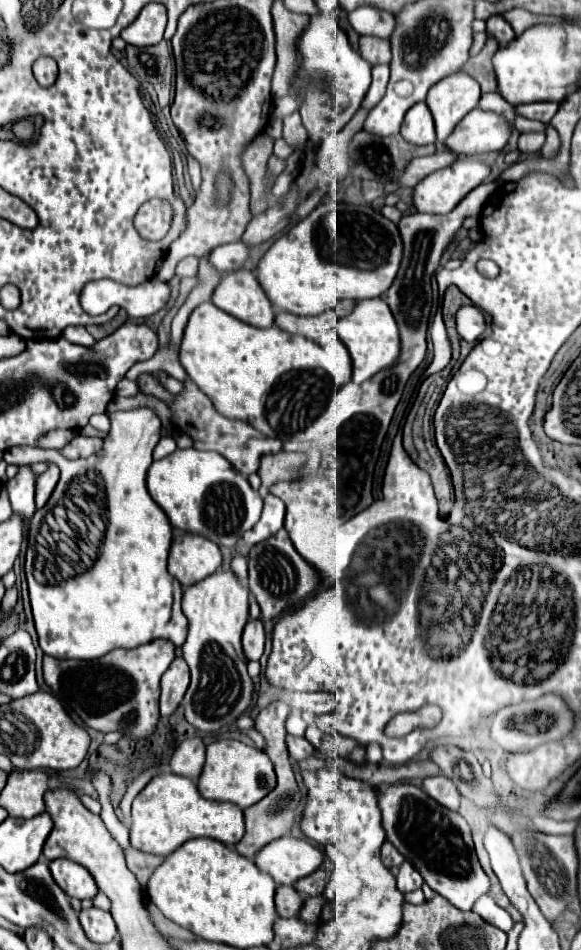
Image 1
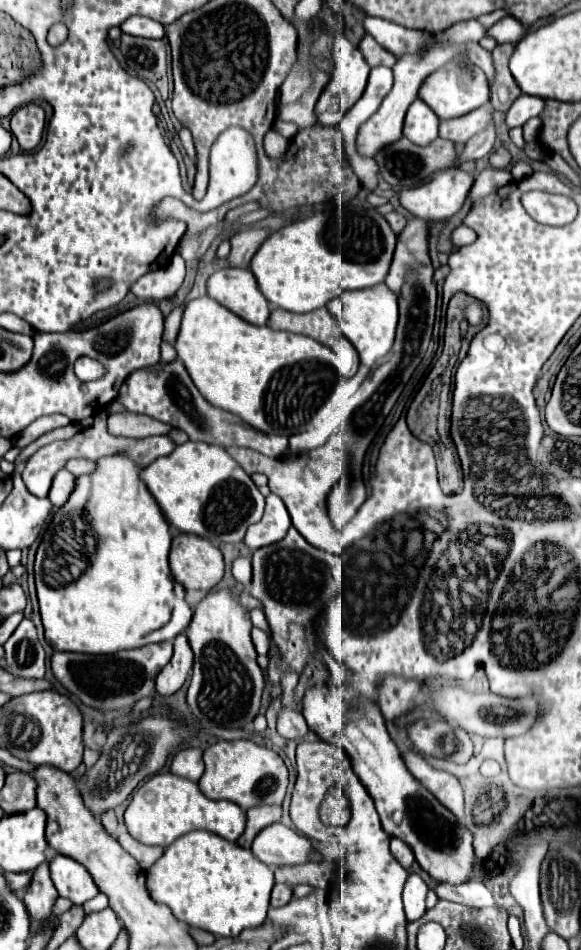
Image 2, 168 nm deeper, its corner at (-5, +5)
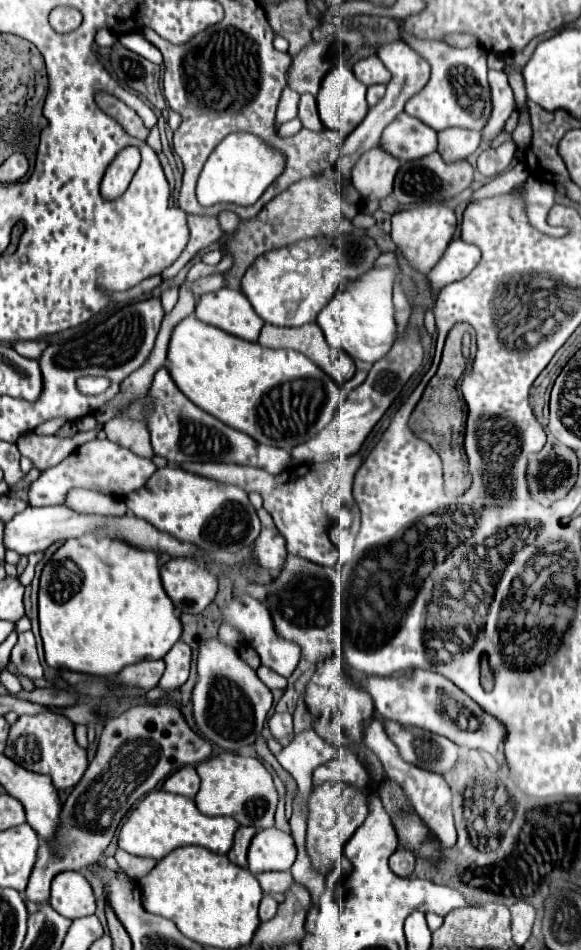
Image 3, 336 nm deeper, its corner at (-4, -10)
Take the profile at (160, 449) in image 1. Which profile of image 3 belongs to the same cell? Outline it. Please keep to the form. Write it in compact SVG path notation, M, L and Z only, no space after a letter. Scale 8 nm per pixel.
M95 438L95 440L79 446L77 452L69 454L57 466L51 466L45 472L41 472L41 476L29 486L29 504L31 506L63 504L65 494L71 488L101 490L101 492L111 492L117 498L123 498L123 496L127 496L127 492L141 488L155 470L157 470L157 466L153 464L153 460L141 458L141 456L133 454L131 450L117 446L115 442L111 442L107 438L105 440Z

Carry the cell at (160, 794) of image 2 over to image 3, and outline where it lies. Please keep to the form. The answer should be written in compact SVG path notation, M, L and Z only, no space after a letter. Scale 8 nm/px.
M153 790L129 814L127 822L119 832L117 844L121 850L131 852L133 856L147 856L155 860L161 860L171 850L187 844L205 846L217 854L227 854L233 846L233 836L237 828L239 824L231 816L205 816L197 810L191 798L169 794L165 790Z

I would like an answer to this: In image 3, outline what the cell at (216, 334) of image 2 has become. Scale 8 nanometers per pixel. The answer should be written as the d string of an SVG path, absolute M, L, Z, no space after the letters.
M193 314L181 320L171 334L169 352L167 352L167 368L171 372L171 378L179 386L179 390L201 410L219 418L227 426L249 434L261 444L277 446L285 450L311 440L319 432L317 420L321 412L327 412L327 410L333 412L335 406L339 404L337 382L301 352L263 348L257 342L241 340L233 334L223 332L221 328L205 324Z

